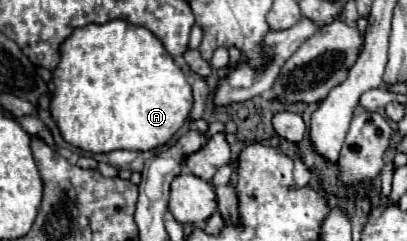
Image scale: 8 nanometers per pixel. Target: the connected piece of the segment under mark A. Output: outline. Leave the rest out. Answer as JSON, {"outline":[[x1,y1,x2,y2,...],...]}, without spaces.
{"outline":[[115,19,115,21,103,23,103,25,85,25,85,27,75,29,65,39,65,43,61,45,61,61,59,61,57,69,53,71,53,83,55,83,55,93,53,93,53,99,51,99,51,113,53,113,53,119,57,121,57,127,63,135,63,139,69,145,75,145,75,147,79,147,83,151,89,151,89,153,109,153,109,151,115,151,115,149,127,149,127,151,157,149,157,147,165,145,185,125,187,115,189,115,191,105,193,105,191,85,187,83,187,77,185,77,183,69,179,65,175,65,173,57,165,51,163,43,149,29,137,27,137,25,133,25,129,21,123,21,123,19]]}

